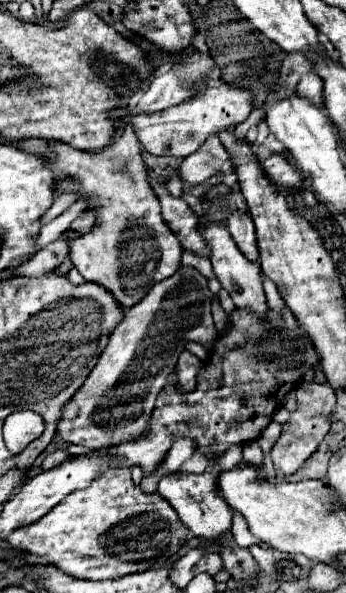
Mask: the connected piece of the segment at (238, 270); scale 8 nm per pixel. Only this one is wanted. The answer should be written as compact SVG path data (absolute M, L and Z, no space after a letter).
M202 219L202 233L206 243L212 249L212 267L216 273L216 279L222 283L222 287L230 293L230 297L234 299L236 307L240 311L250 311L250 313L258 313L258 315L266 315L268 313L268 303L266 303L266 295L264 295L264 287L262 287L262 271L258 263L248 261L236 247L236 243L232 241L228 229L224 225L216 225L212 221Z

